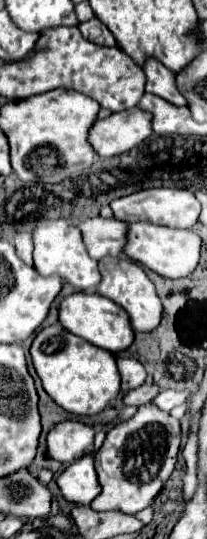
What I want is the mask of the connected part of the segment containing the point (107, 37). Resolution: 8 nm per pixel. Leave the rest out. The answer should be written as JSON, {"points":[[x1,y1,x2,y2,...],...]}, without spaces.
{"points":[[92,18,88,22,82,22,78,28,80,28,82,36,88,42,94,42,98,46,116,46,116,40,114,40,112,32,100,20,96,20,96,18]]}

